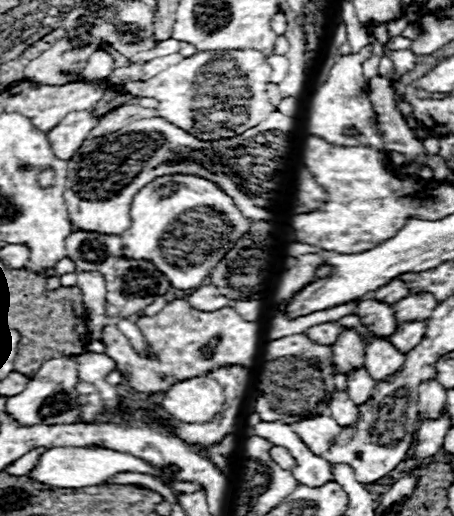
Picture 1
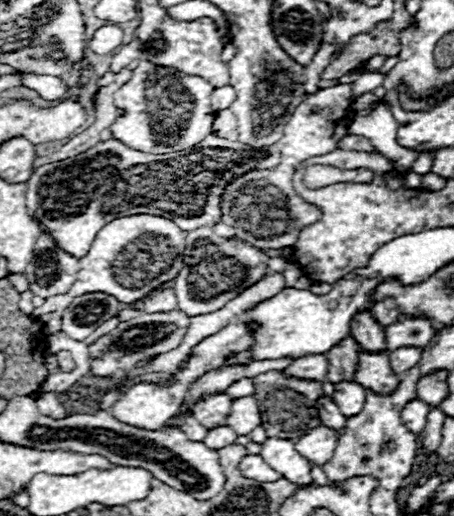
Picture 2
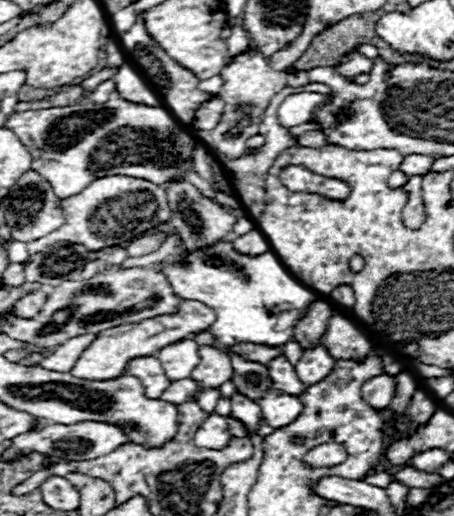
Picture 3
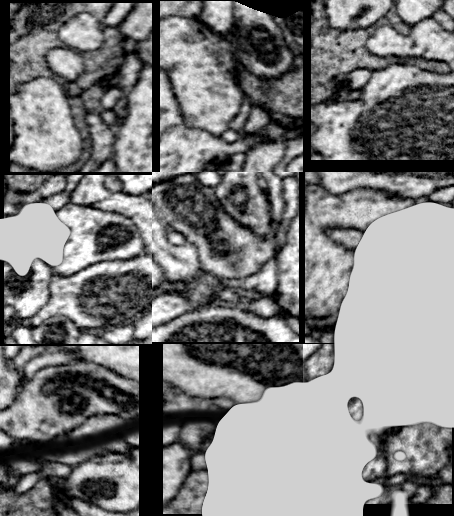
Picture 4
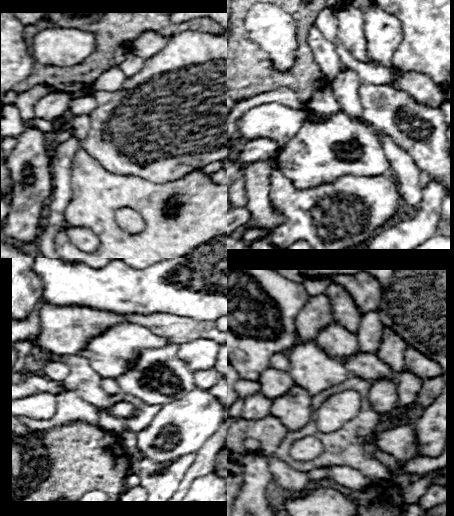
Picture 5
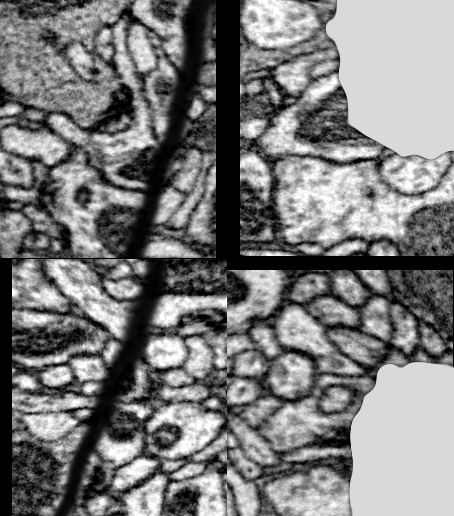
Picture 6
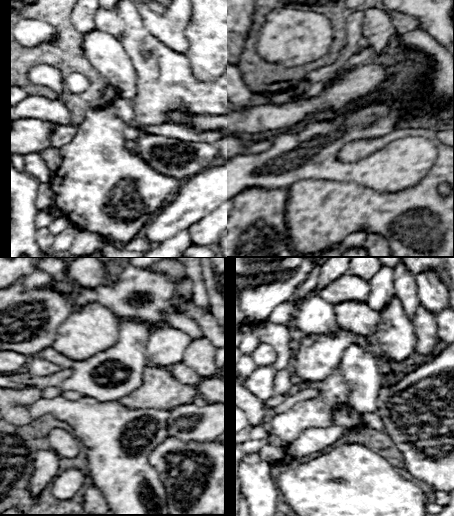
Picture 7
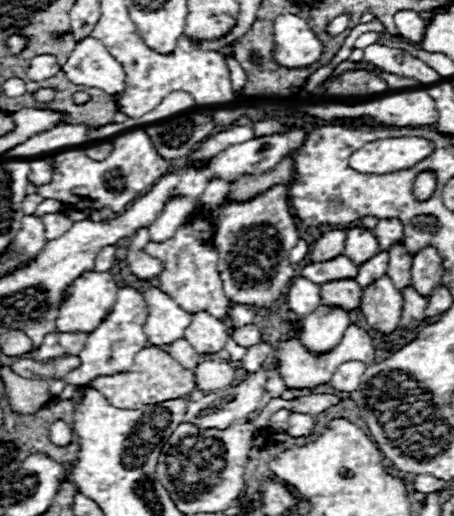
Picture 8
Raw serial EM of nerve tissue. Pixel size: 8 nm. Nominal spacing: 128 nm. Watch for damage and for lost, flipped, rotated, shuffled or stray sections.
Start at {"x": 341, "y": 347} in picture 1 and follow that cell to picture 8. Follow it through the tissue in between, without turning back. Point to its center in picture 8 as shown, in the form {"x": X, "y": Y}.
{"x": 331, "y": 245}

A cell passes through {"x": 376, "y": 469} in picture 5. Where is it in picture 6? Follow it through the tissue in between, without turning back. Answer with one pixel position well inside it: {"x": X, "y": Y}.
{"x": 300, "y": 423}

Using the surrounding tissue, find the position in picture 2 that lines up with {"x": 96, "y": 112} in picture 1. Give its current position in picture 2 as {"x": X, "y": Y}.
{"x": 51, "y": 142}

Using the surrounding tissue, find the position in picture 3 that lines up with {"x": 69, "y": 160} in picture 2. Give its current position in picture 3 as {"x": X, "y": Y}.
{"x": 65, "y": 111}

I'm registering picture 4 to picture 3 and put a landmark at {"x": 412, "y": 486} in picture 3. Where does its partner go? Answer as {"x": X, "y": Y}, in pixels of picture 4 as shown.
{"x": 431, "y": 499}

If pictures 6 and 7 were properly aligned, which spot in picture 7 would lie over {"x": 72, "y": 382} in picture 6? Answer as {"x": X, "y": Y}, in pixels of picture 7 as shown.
{"x": 20, "y": 368}

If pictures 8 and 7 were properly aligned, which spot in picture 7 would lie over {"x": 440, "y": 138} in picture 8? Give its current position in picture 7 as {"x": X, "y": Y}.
{"x": 436, "y": 141}

